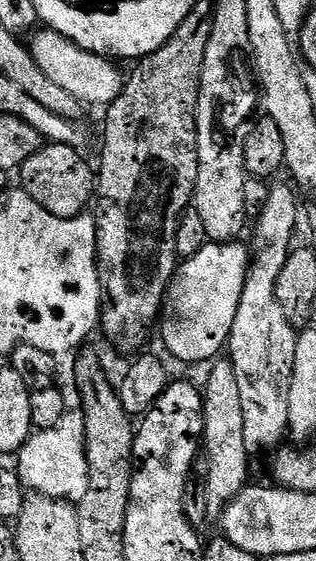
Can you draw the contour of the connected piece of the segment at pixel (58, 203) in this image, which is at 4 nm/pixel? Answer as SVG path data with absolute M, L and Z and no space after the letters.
M47 143L28 162L24 162L20 169L22 175L21 191L27 192L48 214L56 214L56 218L76 218L87 211L86 208L96 196L96 172L88 161L82 157L83 153L71 144Z

